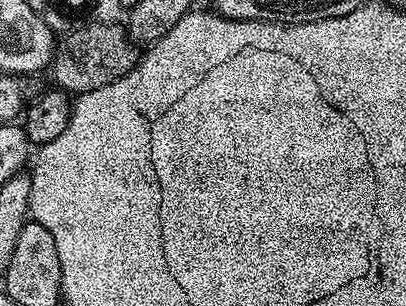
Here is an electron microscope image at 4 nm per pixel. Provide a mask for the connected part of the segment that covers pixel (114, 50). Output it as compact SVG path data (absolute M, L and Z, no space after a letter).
M87 24L83 29L71 28L57 42L54 60L48 65L53 84L71 95L96 91L108 83L116 83L116 79L132 72L140 60L139 46L130 40L121 24Z

